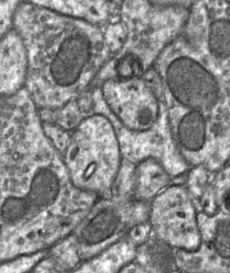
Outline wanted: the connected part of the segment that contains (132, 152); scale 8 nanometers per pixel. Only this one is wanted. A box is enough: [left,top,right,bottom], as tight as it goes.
[90,85,191,178]

